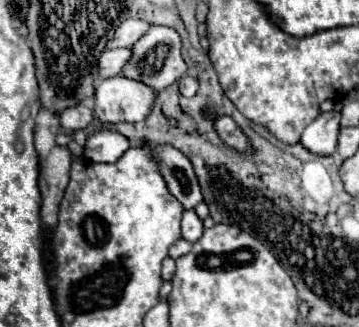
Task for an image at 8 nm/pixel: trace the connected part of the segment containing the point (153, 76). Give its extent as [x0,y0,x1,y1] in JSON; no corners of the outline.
[123,27,187,91]

